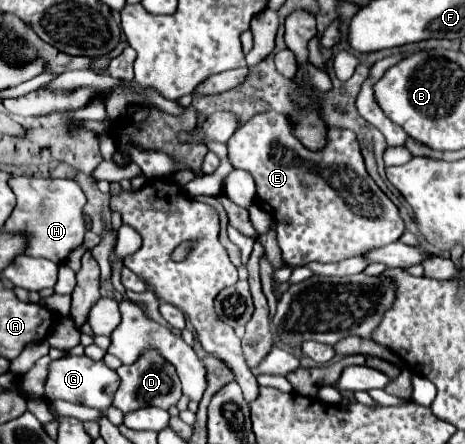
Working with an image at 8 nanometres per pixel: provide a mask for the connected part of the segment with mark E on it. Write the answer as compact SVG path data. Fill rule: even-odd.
M265 111L251 117L243 127L239 127L227 141L229 159L237 169L245 169L255 177L257 183L257 203L277 221L277 241L283 251L283 261L287 265L305 265L309 261L341 261L365 253L371 247L383 247L397 241L405 227L393 201L375 185L375 181L365 171L361 147L357 135L349 129L331 127L327 129L327 143L321 151L311 151L301 145L293 135L293 121L287 115Z

